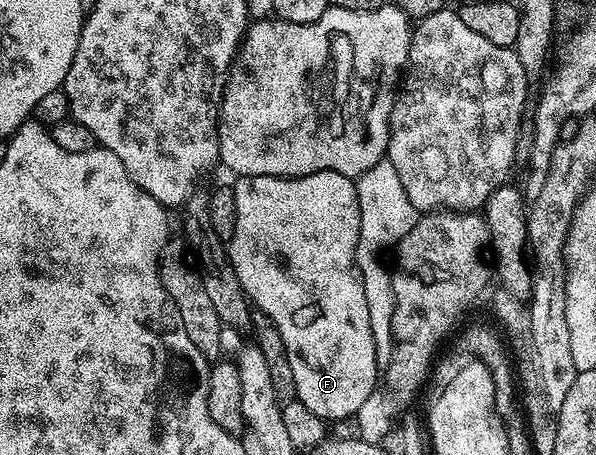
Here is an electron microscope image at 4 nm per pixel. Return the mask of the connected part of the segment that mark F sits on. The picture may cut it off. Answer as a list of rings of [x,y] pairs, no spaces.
[[[318,172],[308,176],[240,176],[234,181],[235,197],[237,198],[237,226],[233,226],[233,238],[226,241],[227,259],[230,260],[241,286],[245,290],[248,301],[258,311],[264,312],[277,326],[277,334],[281,334],[281,342],[285,342],[289,354],[289,366],[293,370],[295,395],[317,418],[325,422],[331,420],[350,421],[361,410],[365,398],[377,391],[375,379],[380,379],[381,366],[375,357],[373,330],[369,330],[369,306],[365,303],[365,286],[361,282],[359,267],[355,264],[355,251],[361,230],[359,203],[355,180],[345,174],[336,172]]]

